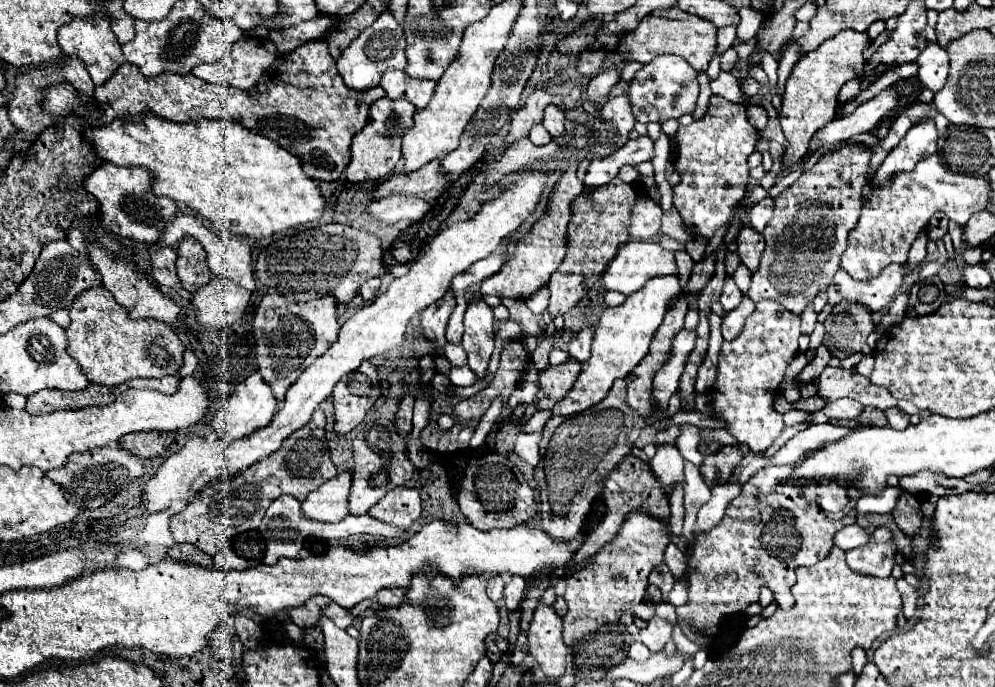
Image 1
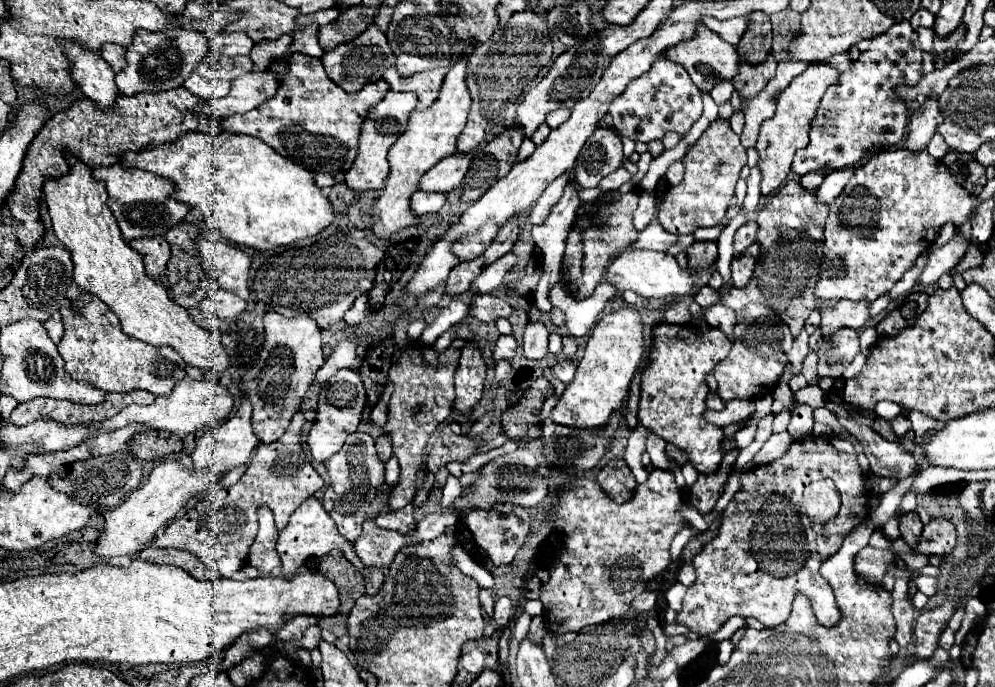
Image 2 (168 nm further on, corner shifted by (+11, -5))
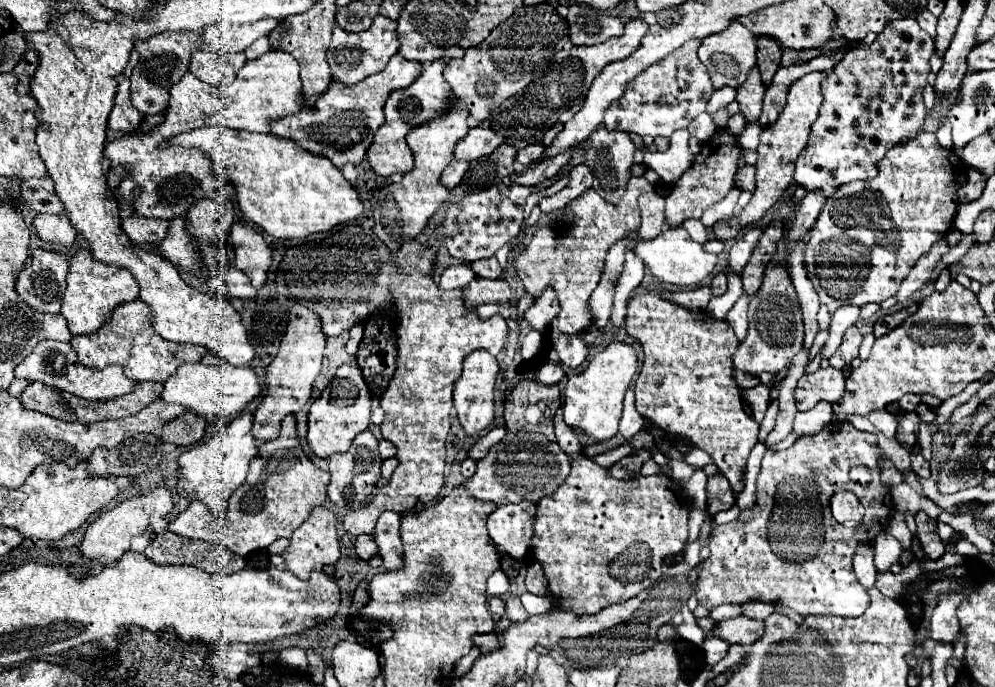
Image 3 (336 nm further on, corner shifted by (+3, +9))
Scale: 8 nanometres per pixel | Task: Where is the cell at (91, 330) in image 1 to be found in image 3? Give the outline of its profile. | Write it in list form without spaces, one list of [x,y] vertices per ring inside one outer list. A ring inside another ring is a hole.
[[[133,300],[129,304],[117,306],[117,312],[113,312],[111,322],[107,322],[97,334],[91,336],[73,336],[71,340],[73,350],[77,352],[81,364],[89,368],[105,368],[111,364],[121,364],[125,368],[125,374],[129,378],[135,378],[135,382],[165,382],[171,378],[181,364],[197,362],[205,356],[205,346],[193,346],[193,344],[173,344],[165,338],[161,338],[151,324],[151,308],[143,300]]]

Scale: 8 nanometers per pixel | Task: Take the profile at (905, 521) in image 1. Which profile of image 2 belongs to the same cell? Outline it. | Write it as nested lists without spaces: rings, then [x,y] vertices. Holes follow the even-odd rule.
[[[905,512],[899,516],[899,530],[901,530],[901,538],[907,544],[917,544],[923,530],[923,522],[915,512]]]

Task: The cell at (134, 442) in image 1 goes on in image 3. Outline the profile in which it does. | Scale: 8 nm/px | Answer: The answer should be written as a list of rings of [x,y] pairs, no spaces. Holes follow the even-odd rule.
[[[185,412],[173,422],[167,422],[161,434],[161,440],[177,444],[177,446],[191,446],[203,438],[207,430],[207,420],[195,412]]]

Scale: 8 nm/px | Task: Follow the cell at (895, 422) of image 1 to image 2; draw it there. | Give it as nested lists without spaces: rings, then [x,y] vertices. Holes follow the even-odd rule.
[[[899,414],[899,416],[895,416],[891,420],[891,428],[893,428],[893,432],[895,432],[897,438],[903,438],[907,434],[907,430],[911,428],[911,422],[909,422],[909,418],[905,414]]]

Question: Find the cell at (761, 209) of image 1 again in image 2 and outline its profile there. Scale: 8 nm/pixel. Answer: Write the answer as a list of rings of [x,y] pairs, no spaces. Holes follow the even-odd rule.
[[[747,222],[737,230],[737,234],[735,234],[735,256],[743,254],[747,250],[747,246],[755,242],[757,228],[759,228],[757,222]]]

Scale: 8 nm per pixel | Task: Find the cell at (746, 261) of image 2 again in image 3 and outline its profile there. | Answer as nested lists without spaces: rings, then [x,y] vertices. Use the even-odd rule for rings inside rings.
[[[749,262],[749,266],[745,266],[743,274],[741,274],[741,280],[743,280],[743,290],[747,296],[755,294],[759,288],[761,288],[761,282],[763,282],[763,270],[765,266],[757,266],[753,262]]]

